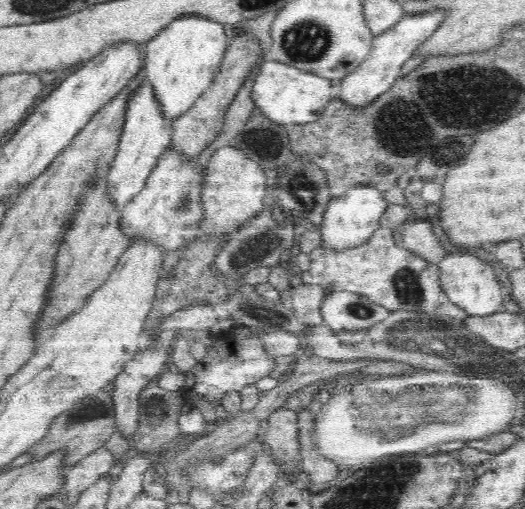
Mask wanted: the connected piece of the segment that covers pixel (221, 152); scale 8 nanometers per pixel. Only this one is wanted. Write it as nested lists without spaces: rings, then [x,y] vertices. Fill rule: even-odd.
[[[232,145],[220,147],[213,153],[211,161],[205,168],[201,202],[203,202],[203,219],[199,221],[199,230],[203,230],[203,238],[209,237],[209,235],[230,235],[236,232],[245,222],[259,215],[265,209],[265,205],[270,202],[267,199],[267,177],[265,172],[263,172],[261,165],[247,157],[247,154],[241,151],[240,148]]]

